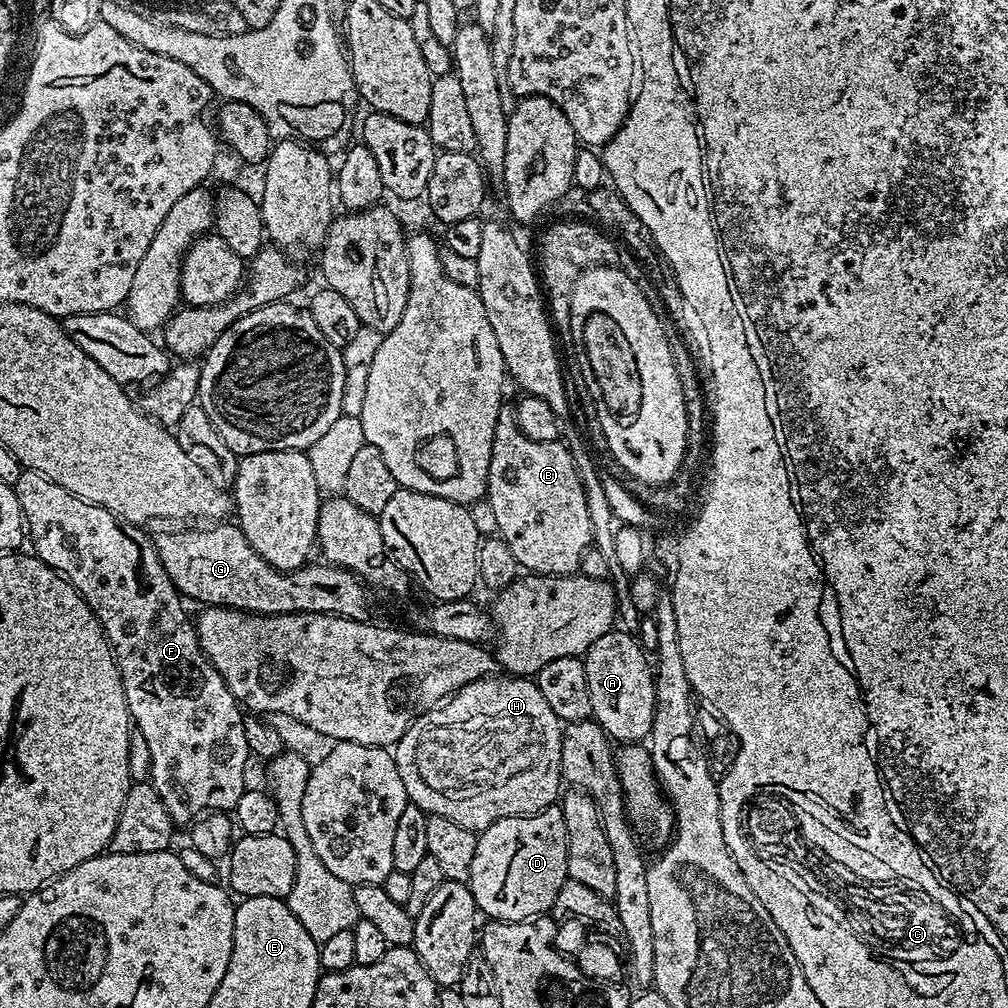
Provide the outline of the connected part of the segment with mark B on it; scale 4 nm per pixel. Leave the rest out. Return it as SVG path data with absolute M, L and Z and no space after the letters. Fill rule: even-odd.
M501 410L494 426L486 498L495 513L499 539L510 546L510 554L514 554L517 565L529 573L537 576L569 576L579 569L584 553L593 547L586 490L578 478L569 445L559 439L534 442L519 429L515 415L508 410Z

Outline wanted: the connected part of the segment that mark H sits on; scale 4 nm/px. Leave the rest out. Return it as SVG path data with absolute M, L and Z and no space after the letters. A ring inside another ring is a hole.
M493 674L470 682L447 702L422 713L402 734L394 746L394 755L411 803L429 816L450 818L457 826L479 834L502 818L532 816L557 803L562 792L563 741L562 721L531 679Z

